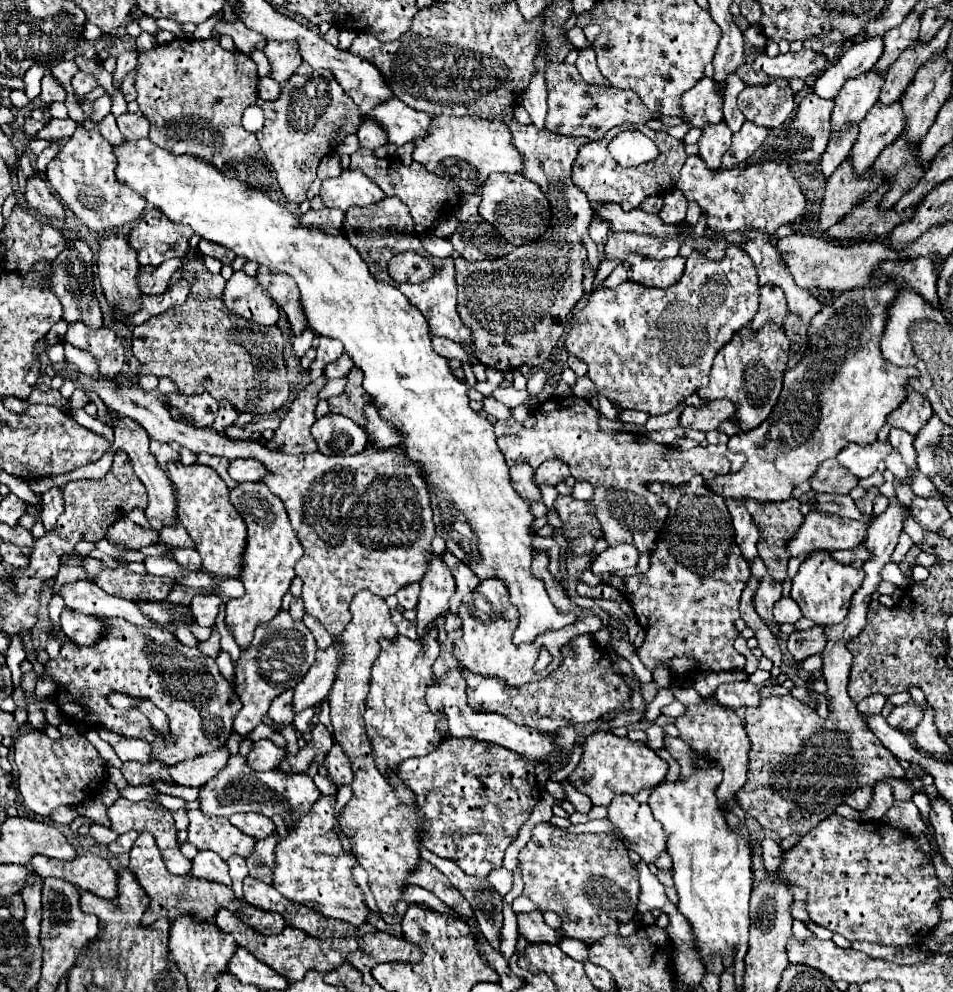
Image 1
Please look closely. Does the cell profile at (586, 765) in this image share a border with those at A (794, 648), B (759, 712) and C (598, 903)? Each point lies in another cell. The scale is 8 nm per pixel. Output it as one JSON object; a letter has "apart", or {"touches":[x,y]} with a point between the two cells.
{"A":"apart","B":"apart","C":"apart"}

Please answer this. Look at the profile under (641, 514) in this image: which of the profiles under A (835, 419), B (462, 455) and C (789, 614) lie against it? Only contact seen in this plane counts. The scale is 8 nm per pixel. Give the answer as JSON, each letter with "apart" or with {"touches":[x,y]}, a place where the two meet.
{"A":{"touches":[716,476]},"B":{"touches":[501,452]},"C":"apart"}

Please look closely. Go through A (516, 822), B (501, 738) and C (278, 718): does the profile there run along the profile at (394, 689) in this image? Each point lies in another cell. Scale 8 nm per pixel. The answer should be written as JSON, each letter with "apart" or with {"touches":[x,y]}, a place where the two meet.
{"A":{"touches":[420,754]},"B":{"touches":[426,700]},"C":"apart"}

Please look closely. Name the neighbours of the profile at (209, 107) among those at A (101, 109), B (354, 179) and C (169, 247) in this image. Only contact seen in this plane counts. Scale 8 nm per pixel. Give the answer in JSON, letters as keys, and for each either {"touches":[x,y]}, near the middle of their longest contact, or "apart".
{"A":"apart","B":"apart","C":"apart"}

